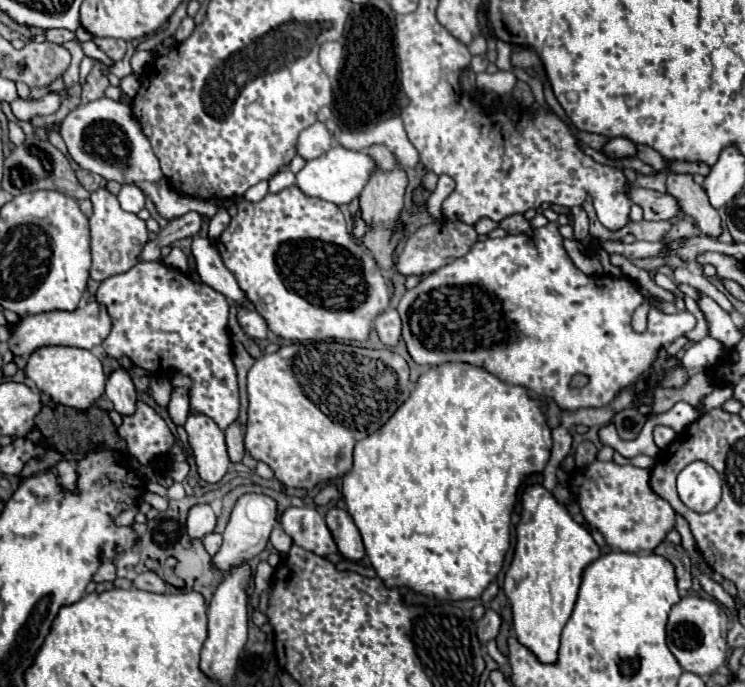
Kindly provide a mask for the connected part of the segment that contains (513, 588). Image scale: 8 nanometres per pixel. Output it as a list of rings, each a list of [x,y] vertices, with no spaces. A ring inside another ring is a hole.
[[[534,484],[534,486],[524,488],[520,522],[516,526],[516,550],[514,550],[512,564],[506,570],[504,592],[512,604],[514,632],[518,636],[518,640],[526,648],[536,652],[540,662],[546,662],[546,664],[556,662],[560,634],[562,634],[562,628],[572,614],[572,608],[574,608],[574,602],[578,596],[578,588],[580,588],[580,580],[582,580],[582,572],[598,556],[600,556],[600,548],[594,542],[592,534],[582,524],[574,522],[572,514],[566,510],[566,506],[562,502],[558,502],[554,498],[552,492],[548,492],[542,484]]]

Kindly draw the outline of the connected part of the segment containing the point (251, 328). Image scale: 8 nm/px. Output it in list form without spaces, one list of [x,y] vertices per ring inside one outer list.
[[[238,308],[238,322],[240,322],[242,330],[250,338],[264,340],[268,336],[268,324],[258,312],[252,312],[252,310],[246,310],[246,308]]]

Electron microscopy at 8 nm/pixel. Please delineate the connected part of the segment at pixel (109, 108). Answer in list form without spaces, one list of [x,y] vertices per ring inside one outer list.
[[[100,98],[96,102],[80,104],[76,110],[72,110],[60,124],[60,134],[66,142],[70,158],[80,164],[84,170],[100,174],[106,180],[116,180],[120,184],[136,184],[142,188],[146,196],[150,196],[158,208],[158,212],[172,220],[176,216],[182,216],[190,210],[196,212],[216,212],[220,206],[212,200],[200,200],[192,196],[184,196],[182,192],[176,192],[164,178],[158,158],[152,152],[152,146],[148,138],[142,134],[138,120],[134,118],[132,110],[122,104],[108,98]]]

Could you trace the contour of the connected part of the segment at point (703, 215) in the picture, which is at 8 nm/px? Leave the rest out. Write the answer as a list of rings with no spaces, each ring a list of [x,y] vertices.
[[[670,174],[666,178],[668,192],[680,200],[680,210],[684,216],[692,218],[702,234],[718,236],[722,232],[720,228],[720,216],[708,202],[706,192],[702,186],[694,184],[692,174]]]

